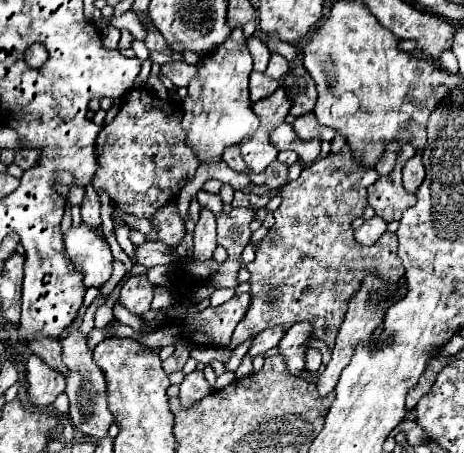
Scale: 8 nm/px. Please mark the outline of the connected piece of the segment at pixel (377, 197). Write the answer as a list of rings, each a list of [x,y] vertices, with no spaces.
[[[404,145],[404,149],[400,149],[398,153],[394,169],[386,177],[368,187],[368,203],[376,211],[376,215],[382,217],[384,221],[394,221],[394,219],[398,221],[408,207],[416,205],[416,195],[410,195],[402,187],[402,167],[414,155],[416,149],[412,149],[412,145]]]

